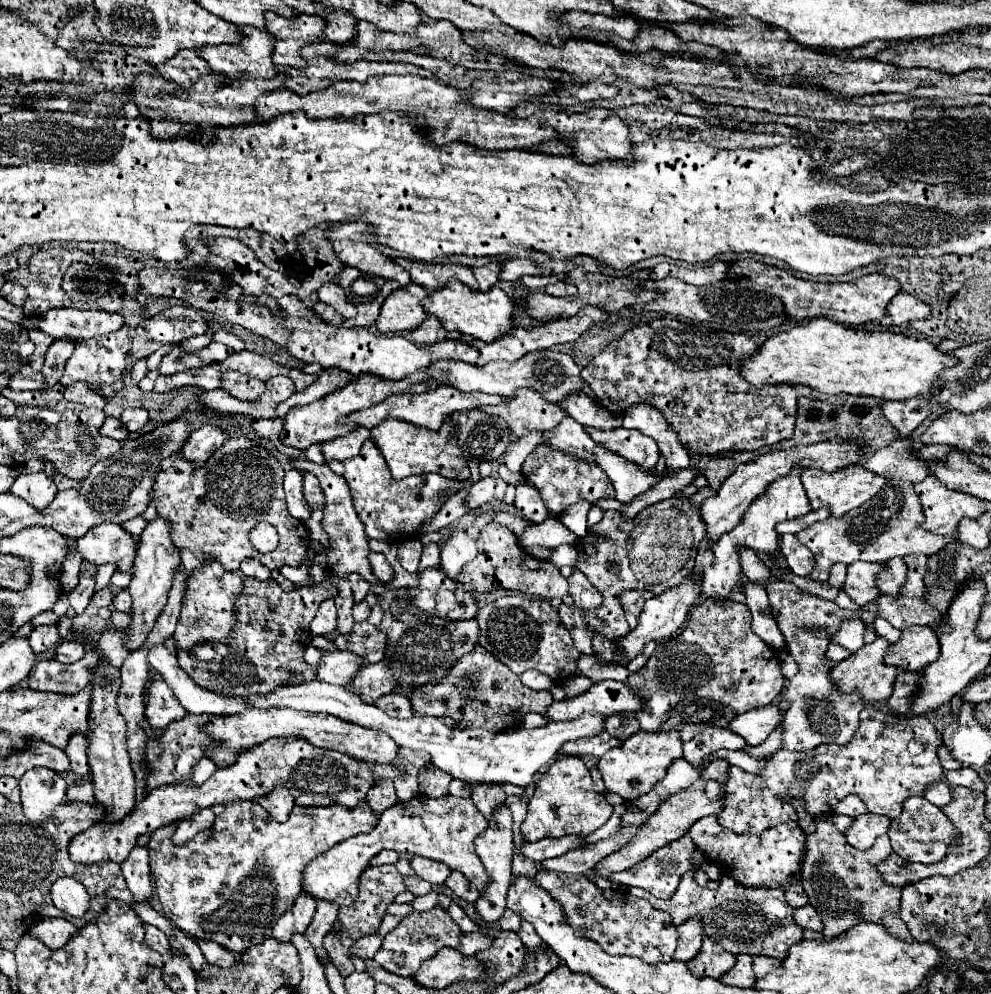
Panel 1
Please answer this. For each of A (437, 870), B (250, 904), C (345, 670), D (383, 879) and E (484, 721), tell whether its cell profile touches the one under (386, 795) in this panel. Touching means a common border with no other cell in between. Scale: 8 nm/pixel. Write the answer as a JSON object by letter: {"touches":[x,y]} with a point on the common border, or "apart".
{"A":"apart","B":{"touches":[371,809]},"C":"apart","D":"apart","E":"apart"}

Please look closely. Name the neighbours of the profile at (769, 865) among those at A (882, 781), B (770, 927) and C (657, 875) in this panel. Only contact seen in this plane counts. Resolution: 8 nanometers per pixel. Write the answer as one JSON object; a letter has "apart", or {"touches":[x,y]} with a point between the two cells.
{"A":{"touches":[747,832]},"B":{"touches":[761,887]},"C":{"touches":[692,840]}}

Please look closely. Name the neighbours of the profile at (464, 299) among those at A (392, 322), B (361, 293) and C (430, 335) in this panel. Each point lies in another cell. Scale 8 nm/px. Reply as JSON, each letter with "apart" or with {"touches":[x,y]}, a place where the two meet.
{"A":{"touches":[423,304]},"B":"apart","C":{"touches":[439,321]}}

